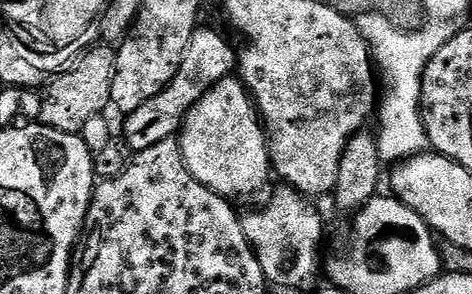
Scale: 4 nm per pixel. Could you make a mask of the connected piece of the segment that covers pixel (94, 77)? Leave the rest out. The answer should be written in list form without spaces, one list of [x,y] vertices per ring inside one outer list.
[[[94,45],[71,66],[53,76],[41,92],[40,123],[60,133],[81,135],[84,125],[92,117],[103,114],[111,106],[112,77],[114,76],[115,48]]]

